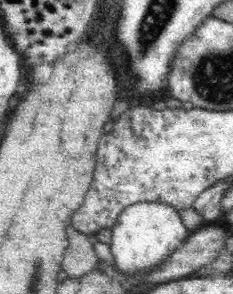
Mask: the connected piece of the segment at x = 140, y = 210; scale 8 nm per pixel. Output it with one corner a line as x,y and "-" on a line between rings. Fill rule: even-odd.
147,200
134,202
126,206
118,215
111,231
111,253
116,259
115,264
121,272
148,270
155,264
165,261
177,247
191,235
179,221
179,208
164,200

